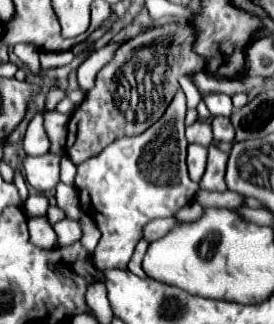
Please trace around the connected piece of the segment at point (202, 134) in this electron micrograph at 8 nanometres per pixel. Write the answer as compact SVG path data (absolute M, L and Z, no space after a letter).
M196 120L192 126L186 128L186 140L188 140L188 144L210 146L210 142L212 142L212 130L210 130L210 124L204 122L204 120Z

